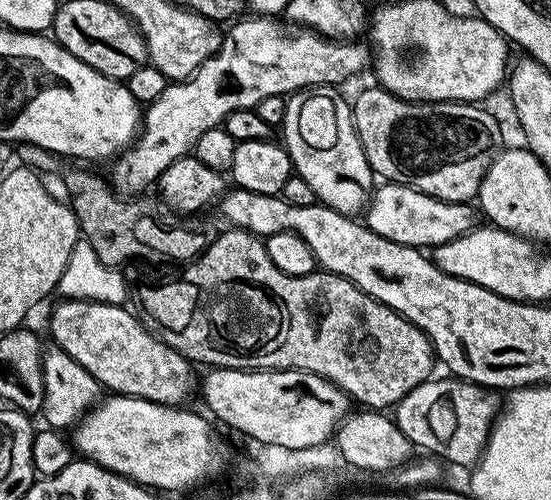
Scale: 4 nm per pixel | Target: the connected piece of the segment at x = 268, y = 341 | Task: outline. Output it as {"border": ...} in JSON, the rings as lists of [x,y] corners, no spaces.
{"border":[[[223,230],[197,259],[187,262],[179,271],[182,272],[175,279],[142,279],[135,287],[133,284],[132,299],[138,302],[137,310],[152,334],[160,341],[167,343],[172,349],[176,349],[176,353],[180,353],[195,365],[207,363],[205,366],[210,369],[231,367],[237,371],[296,370],[316,373],[340,388],[355,404],[366,409],[393,408],[404,396],[412,393],[412,389],[416,389],[416,385],[425,383],[427,379],[431,378],[433,371],[430,370],[436,367],[434,346],[430,344],[430,338],[415,323],[409,323],[403,315],[396,313],[390,307],[385,307],[383,303],[361,291],[352,281],[334,275],[330,271],[316,269],[311,275],[289,275],[276,269],[276,265],[272,265],[272,257],[268,257],[265,242],[250,231]]]}

